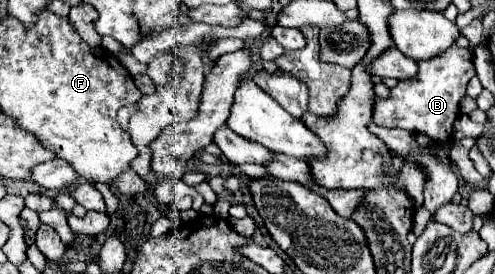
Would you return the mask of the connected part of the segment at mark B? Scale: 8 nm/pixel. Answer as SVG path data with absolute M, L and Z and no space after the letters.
M453 47L447 49L439 57L429 61L419 61L417 79L399 81L397 87L391 89L387 99L379 99L375 103L373 121L379 127L401 127L411 133L425 133L431 141L451 141L453 139L453 121L459 117L459 103L465 97L465 87L469 79L475 75L473 59L469 49Z

